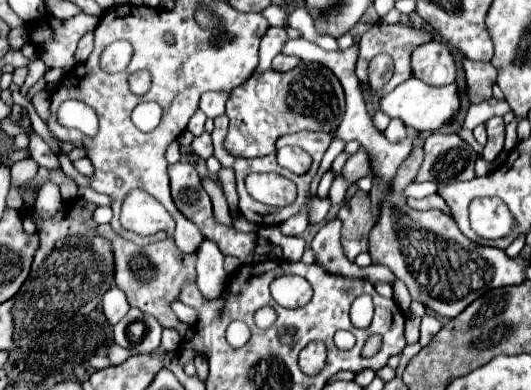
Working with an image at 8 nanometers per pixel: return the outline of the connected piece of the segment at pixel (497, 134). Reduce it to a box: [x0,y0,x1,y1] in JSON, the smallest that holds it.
[482,116,505,162]

